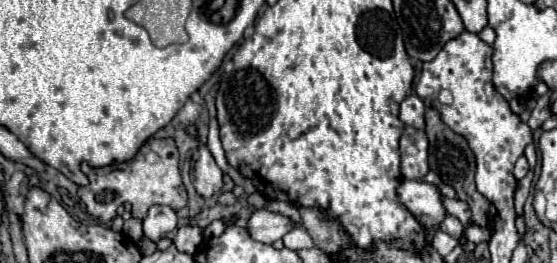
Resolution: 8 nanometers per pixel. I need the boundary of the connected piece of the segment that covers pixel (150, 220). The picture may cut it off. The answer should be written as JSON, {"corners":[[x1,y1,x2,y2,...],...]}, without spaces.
{"corners":[[151,206,149,214,143,218,145,238,159,242,159,238,177,228,177,214,169,206]]}

